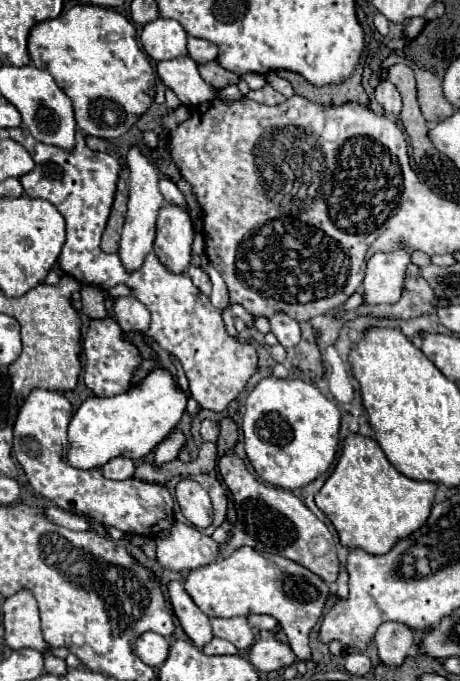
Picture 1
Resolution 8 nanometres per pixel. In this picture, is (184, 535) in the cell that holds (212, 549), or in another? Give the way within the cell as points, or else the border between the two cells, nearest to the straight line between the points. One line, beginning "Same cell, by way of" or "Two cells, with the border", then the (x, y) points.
Same cell, by way of (211, 544), (200, 544)

